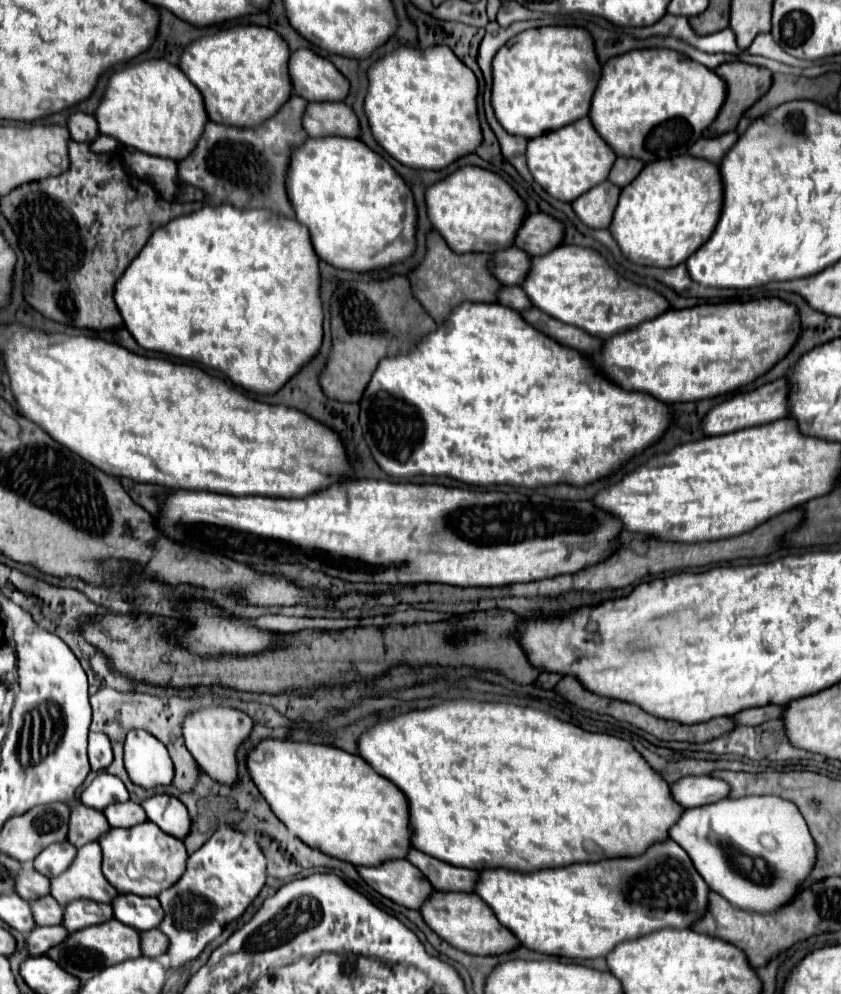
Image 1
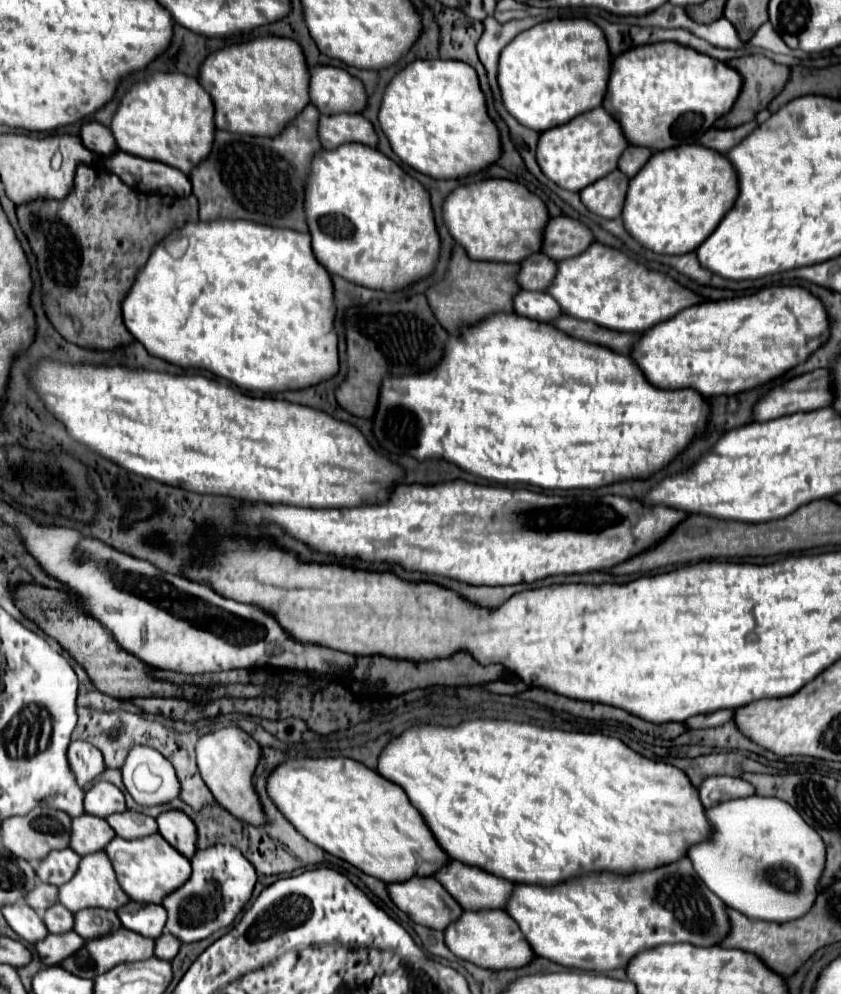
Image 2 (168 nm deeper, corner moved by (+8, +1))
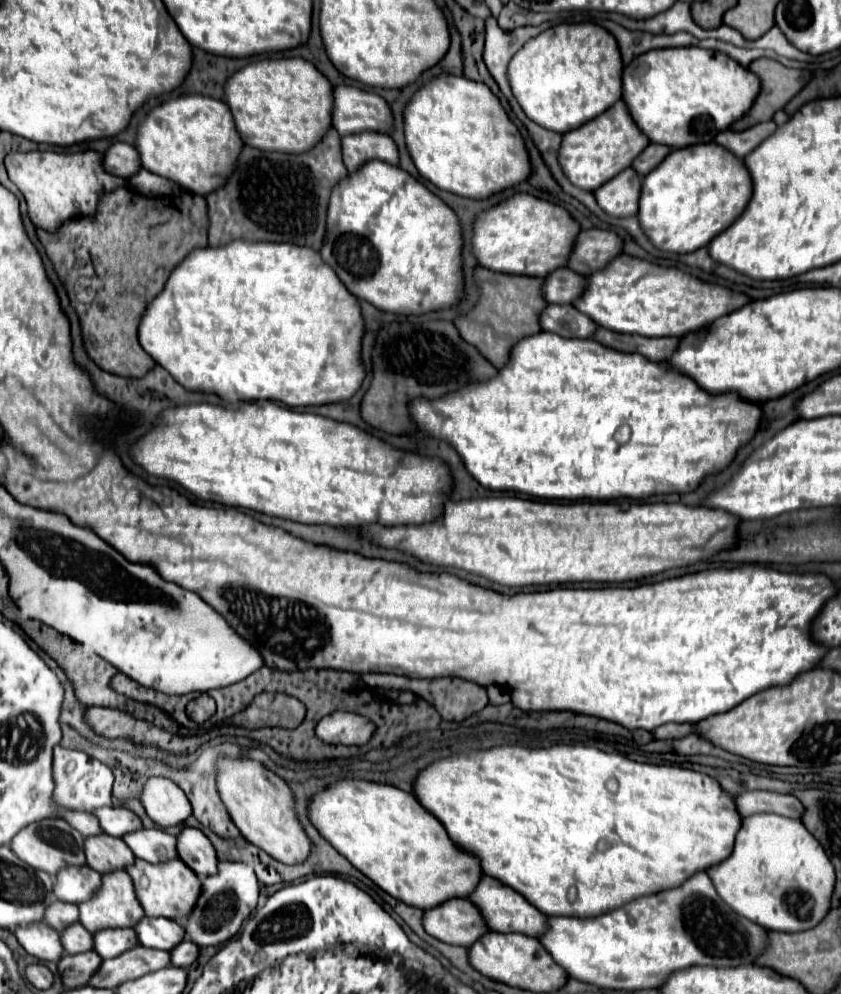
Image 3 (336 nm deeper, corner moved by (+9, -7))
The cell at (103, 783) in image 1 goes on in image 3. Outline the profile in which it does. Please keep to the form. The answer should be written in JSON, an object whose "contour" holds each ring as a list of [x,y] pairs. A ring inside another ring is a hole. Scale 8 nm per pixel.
{"contour":[[[117,805],[101,807],[93,815],[99,819],[101,829],[113,837],[123,837],[125,833],[141,829],[139,817],[127,807],[117,807]]]}

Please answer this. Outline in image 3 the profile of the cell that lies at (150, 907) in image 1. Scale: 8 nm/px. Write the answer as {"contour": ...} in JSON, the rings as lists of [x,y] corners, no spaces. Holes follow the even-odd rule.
{"contour":[[[143,917],[135,927],[137,939],[143,947],[171,951],[183,939],[183,927],[179,927],[173,919],[165,917]]]}

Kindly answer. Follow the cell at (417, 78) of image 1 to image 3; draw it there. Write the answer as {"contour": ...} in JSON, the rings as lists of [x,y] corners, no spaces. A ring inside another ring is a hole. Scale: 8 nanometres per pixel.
{"contour":[[[439,75],[431,79],[431,83],[425,83],[419,91],[415,91],[415,95],[407,101],[403,109],[403,133],[407,151],[419,175],[431,181],[435,187],[461,197],[485,199],[501,189],[525,181],[531,173],[529,155],[525,151],[523,139],[517,127],[509,121],[499,99],[489,91],[485,83],[475,83],[467,77]]]}

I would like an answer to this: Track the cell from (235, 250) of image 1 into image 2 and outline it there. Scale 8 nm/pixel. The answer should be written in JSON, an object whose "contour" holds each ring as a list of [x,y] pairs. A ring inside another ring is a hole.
{"contour":[[[244,219],[236,221],[210,221],[210,223],[186,223],[182,229],[174,231],[170,237],[166,237],[158,247],[154,247],[148,263],[144,269],[136,275],[136,281],[130,289],[130,293],[122,301],[122,315],[124,325],[134,335],[136,341],[140,341],[146,351],[154,357],[160,357],[172,365],[178,365],[182,369],[194,367],[194,369],[206,369],[214,373],[216,377],[228,379],[236,387],[244,391],[262,391],[262,393],[284,393],[290,389],[306,389],[314,387],[338,373],[338,335],[334,331],[334,319],[336,319],[336,305],[334,305],[334,283],[330,273],[316,261],[310,245],[308,233],[298,233],[292,229],[278,229],[278,227],[266,227],[258,223],[250,223]]]}

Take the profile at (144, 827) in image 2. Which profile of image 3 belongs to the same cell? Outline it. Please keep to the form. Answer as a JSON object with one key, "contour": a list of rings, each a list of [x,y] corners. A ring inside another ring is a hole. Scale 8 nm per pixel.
{"contour":[[[159,827],[133,831],[129,835],[123,835],[123,841],[135,853],[135,857],[145,859],[149,863],[161,863],[177,857],[175,837]]]}

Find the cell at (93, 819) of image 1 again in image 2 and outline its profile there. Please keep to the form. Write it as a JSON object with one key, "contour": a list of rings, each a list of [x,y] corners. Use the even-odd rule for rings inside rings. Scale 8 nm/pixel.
{"contour":[[[82,815],[72,819],[72,837],[70,847],[80,855],[90,855],[102,851],[116,837],[114,829],[106,823],[106,819],[98,819],[94,815]]]}

